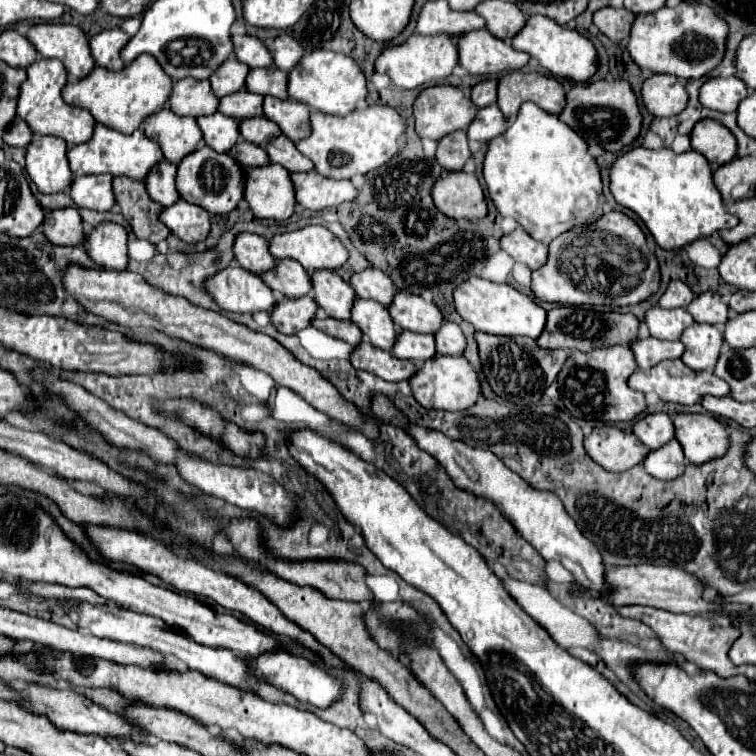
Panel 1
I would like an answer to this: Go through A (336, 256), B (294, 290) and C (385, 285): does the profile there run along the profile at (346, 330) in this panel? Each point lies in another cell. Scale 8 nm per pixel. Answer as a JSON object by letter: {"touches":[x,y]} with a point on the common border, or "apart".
{"A":"apart","B":"apart","C":"apart"}

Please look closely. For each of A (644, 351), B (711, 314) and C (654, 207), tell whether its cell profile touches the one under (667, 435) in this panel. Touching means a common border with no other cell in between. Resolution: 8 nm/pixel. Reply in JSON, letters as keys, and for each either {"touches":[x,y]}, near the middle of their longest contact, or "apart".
{"A":"apart","B":"apart","C":"apart"}

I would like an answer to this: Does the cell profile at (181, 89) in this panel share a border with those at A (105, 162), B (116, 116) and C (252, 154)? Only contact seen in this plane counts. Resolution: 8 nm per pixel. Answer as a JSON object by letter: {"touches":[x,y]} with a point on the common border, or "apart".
{"A":"apart","B":{"touches":[171,94]},"C":"apart"}

